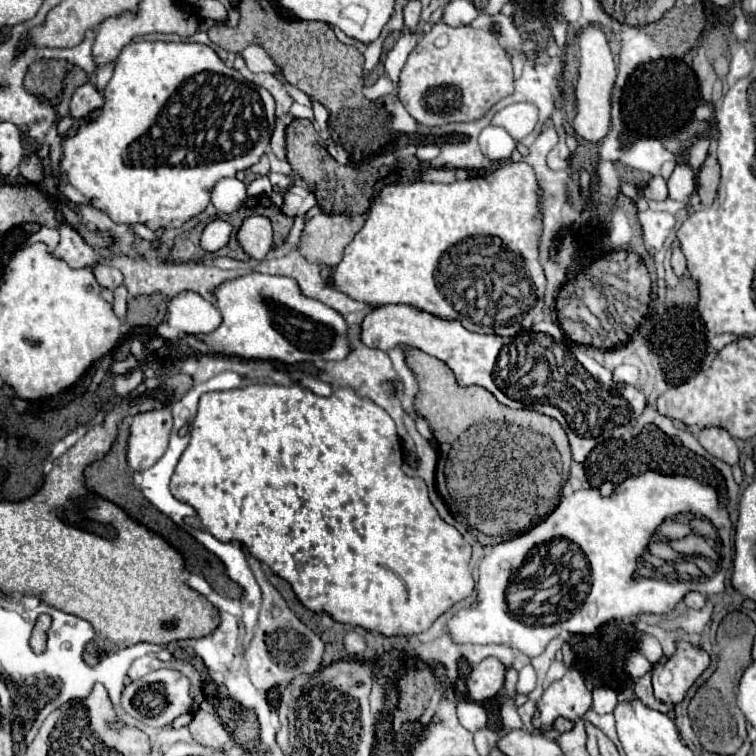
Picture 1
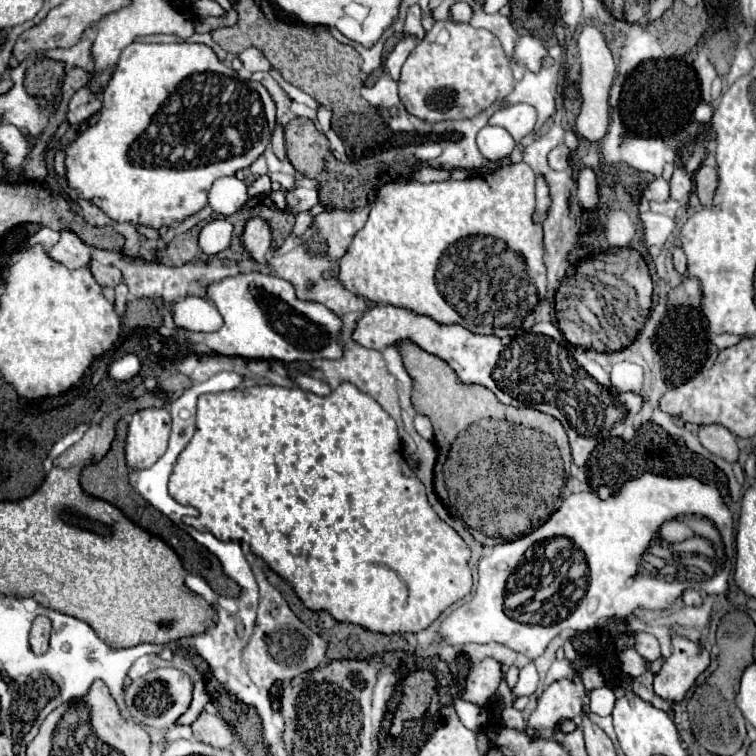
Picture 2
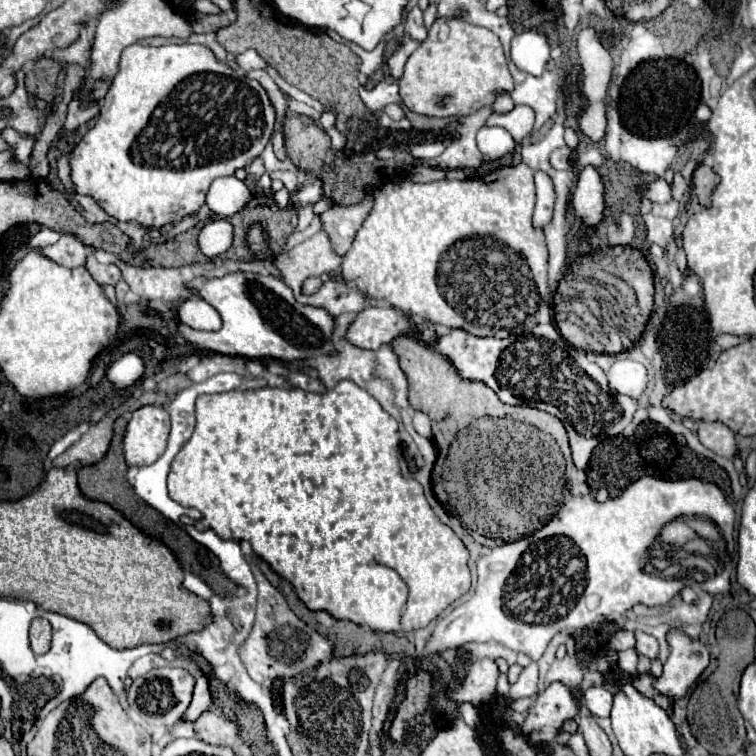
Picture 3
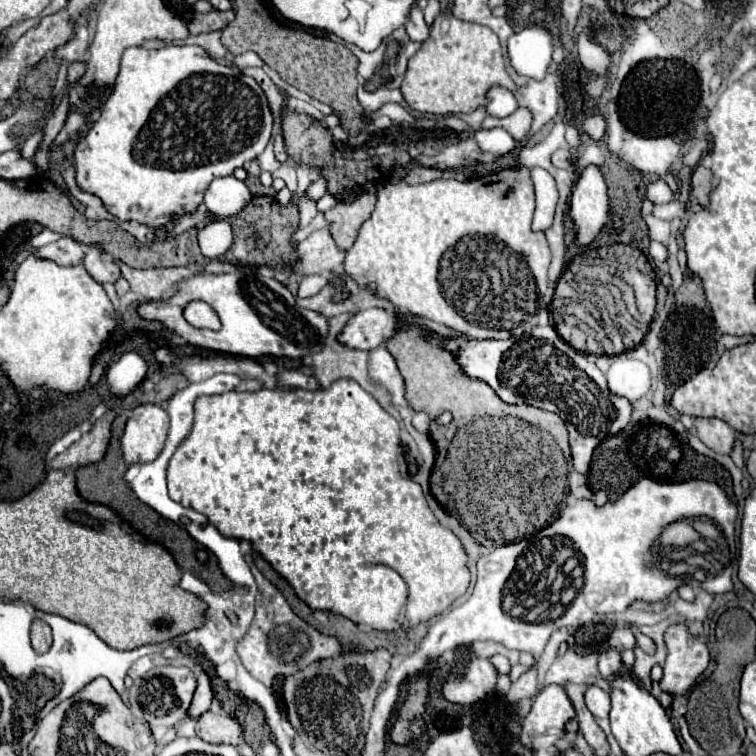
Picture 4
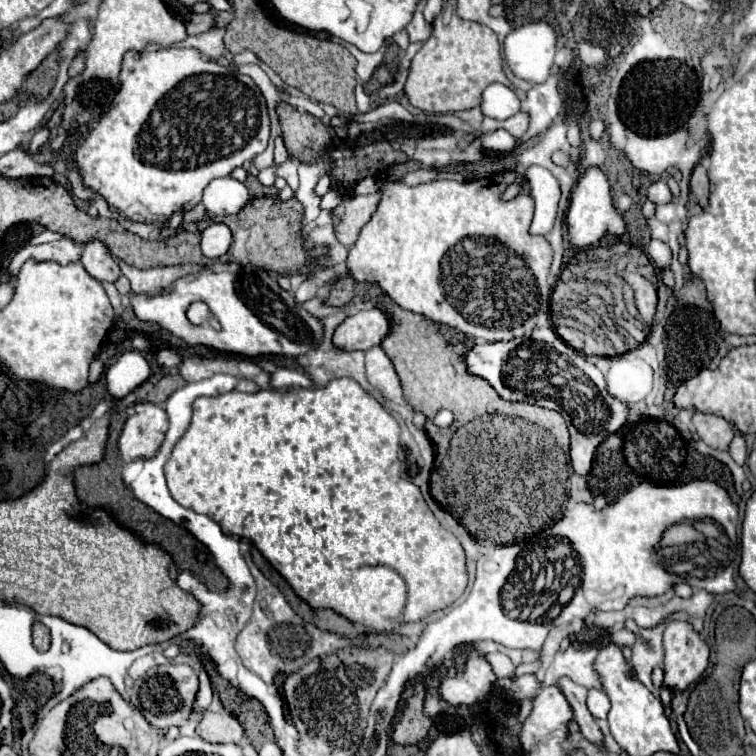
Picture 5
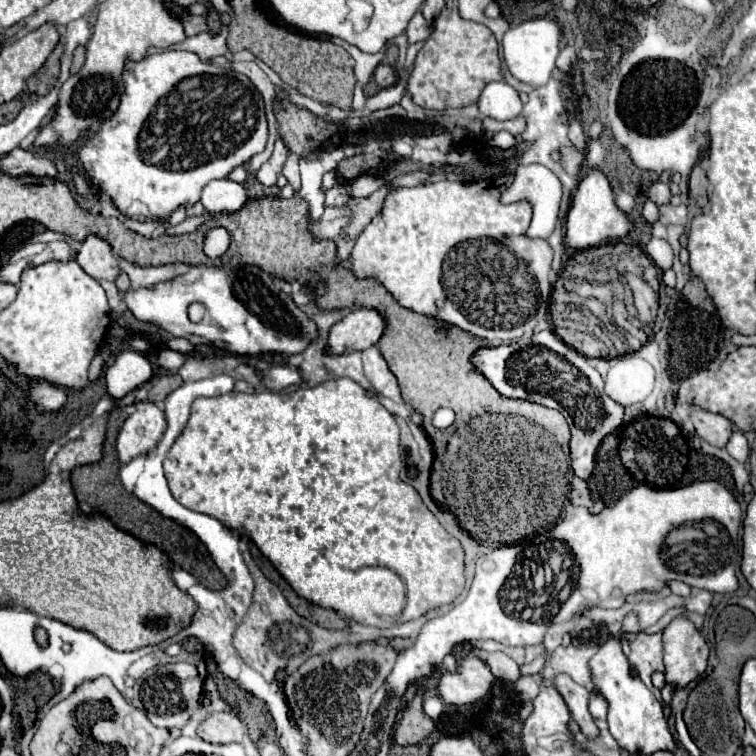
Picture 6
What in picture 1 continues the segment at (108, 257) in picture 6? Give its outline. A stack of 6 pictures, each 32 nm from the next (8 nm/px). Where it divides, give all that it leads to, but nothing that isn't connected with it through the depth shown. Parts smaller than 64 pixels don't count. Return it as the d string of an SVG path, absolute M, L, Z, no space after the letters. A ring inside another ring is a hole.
M94 264L92 270L94 270L94 276L96 276L98 284L104 286L104 288L114 290L122 284L122 272L118 268L112 268L112 266L106 266L106 264Z

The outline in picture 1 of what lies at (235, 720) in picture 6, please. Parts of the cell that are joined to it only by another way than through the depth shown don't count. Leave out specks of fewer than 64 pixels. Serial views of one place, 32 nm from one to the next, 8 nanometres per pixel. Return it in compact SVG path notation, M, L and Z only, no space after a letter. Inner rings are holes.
M206 710L196 712L196 716L190 724L190 732L196 742L210 746L210 748L216 748L216 750L220 750L226 742L232 740L232 734L224 728L218 714L212 714Z

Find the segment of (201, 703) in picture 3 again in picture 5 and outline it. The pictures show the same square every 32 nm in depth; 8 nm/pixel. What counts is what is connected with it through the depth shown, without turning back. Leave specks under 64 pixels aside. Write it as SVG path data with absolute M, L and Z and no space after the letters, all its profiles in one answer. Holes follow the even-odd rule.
M203 666L200 669L198 679L199 690L198 698L196 698L196 710L206 710L210 706L210 700L212 700L212 690L210 690L210 684L208 684L208 674Z

